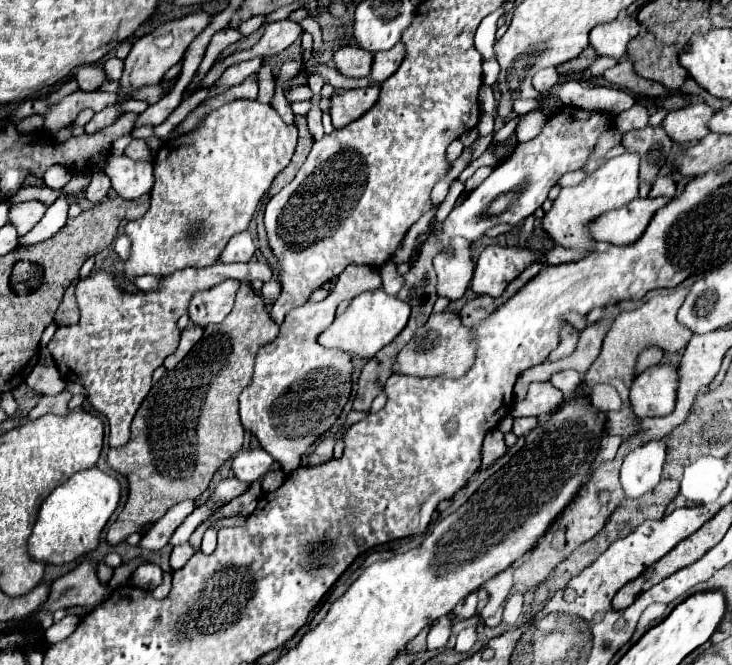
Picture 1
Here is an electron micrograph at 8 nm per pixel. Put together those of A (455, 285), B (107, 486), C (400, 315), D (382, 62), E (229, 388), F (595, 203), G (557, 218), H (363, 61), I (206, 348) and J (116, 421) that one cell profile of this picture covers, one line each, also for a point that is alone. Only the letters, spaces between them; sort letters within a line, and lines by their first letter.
A
B
C
D
E I
F G
H
J

